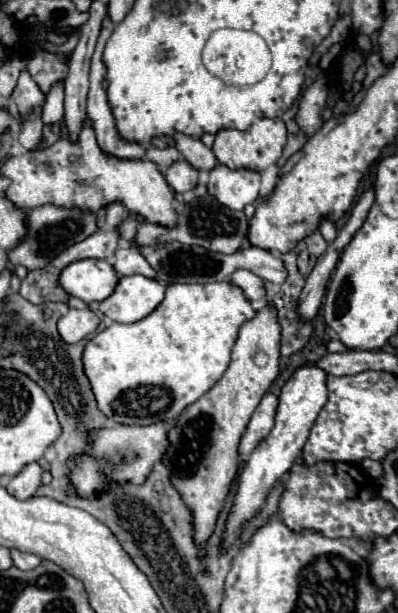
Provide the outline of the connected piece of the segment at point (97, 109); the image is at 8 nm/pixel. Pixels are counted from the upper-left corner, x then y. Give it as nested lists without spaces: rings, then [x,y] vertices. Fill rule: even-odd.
[[[106,16],[102,22],[102,30],[98,36],[96,52],[92,56],[92,70],[90,70],[90,92],[88,92],[88,116],[94,124],[98,144],[104,152],[116,154],[116,156],[128,156],[128,158],[144,158],[146,148],[134,140],[126,140],[118,134],[116,120],[112,114],[112,108],[106,98],[106,88],[104,88],[104,76],[106,76],[106,66],[102,62],[102,52],[106,46],[106,40],[110,38],[114,30],[114,22]]]

